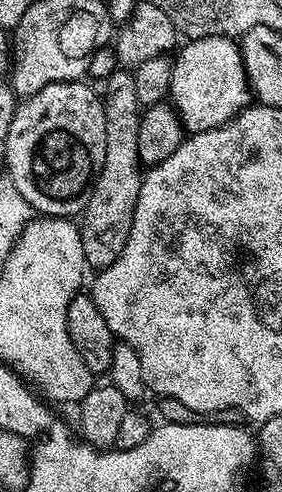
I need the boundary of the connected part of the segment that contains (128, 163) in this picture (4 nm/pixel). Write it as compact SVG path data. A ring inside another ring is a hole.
M117 69L104 82L103 87L105 89L103 88L101 98L105 113L105 161L102 162L102 171L95 179L89 201L79 219L84 264L90 270L93 268L93 271L113 265L125 249L143 176L137 153L142 108L137 101L133 73L127 69Z

